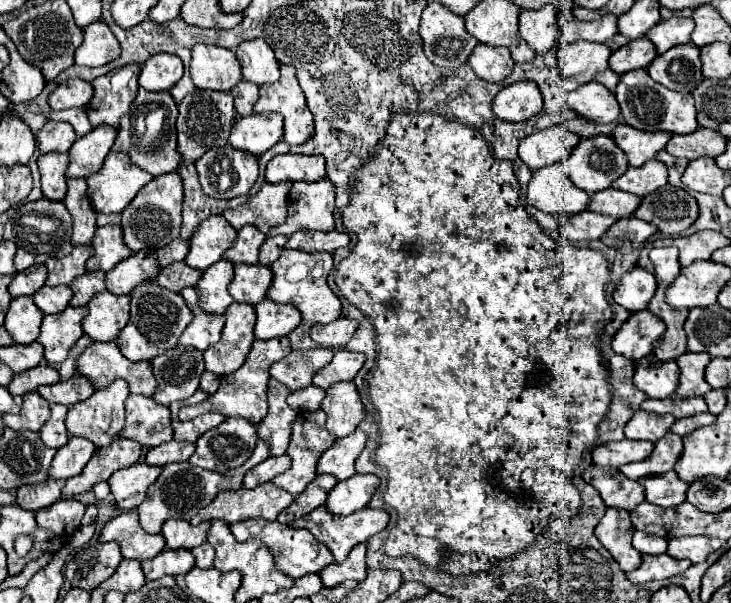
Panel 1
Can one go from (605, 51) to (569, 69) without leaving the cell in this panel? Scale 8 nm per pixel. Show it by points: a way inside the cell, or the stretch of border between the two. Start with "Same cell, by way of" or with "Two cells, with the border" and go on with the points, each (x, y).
Same cell, by way of (587, 59)

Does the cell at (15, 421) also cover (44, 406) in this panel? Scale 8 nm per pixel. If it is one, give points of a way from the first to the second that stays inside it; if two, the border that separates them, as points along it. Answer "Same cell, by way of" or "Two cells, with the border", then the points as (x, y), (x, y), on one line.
Same cell, by way of (31, 417)

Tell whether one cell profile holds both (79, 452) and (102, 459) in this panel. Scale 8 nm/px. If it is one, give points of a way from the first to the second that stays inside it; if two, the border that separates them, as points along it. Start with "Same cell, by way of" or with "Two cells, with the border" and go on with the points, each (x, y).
Two cells, with the border (65, 480), (80, 475), (86, 463), (92, 458), (95, 448)

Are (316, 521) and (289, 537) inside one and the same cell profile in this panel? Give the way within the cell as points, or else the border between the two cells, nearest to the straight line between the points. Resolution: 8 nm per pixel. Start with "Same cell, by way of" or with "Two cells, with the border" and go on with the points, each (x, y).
Two cells, with the border (291, 525), (295, 528), (308, 529), (320, 543), (328, 547), (330, 553), (334, 556), (335, 562)

